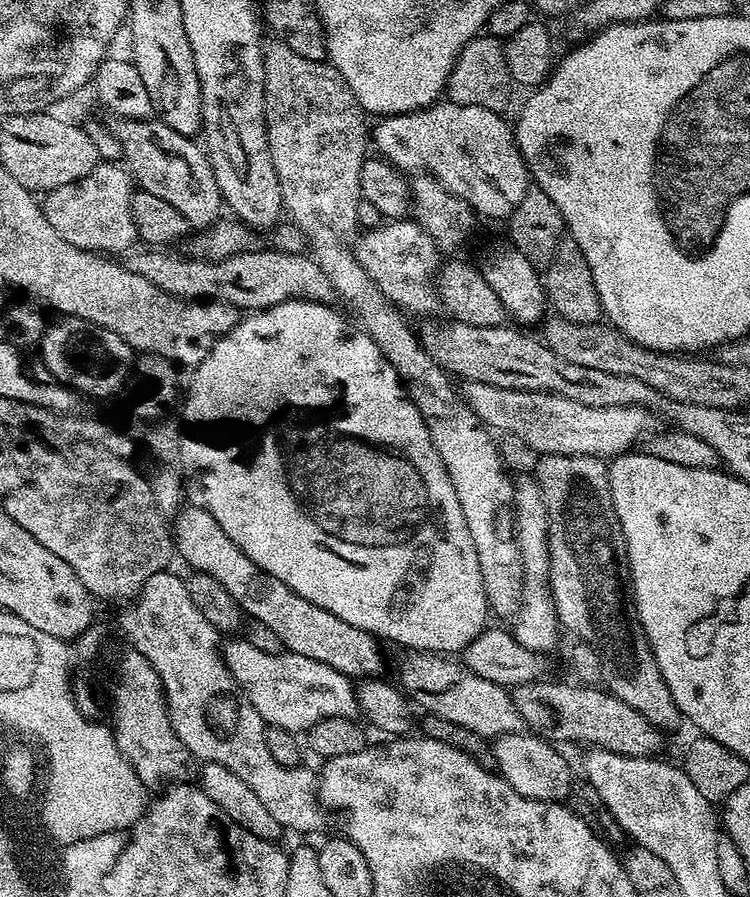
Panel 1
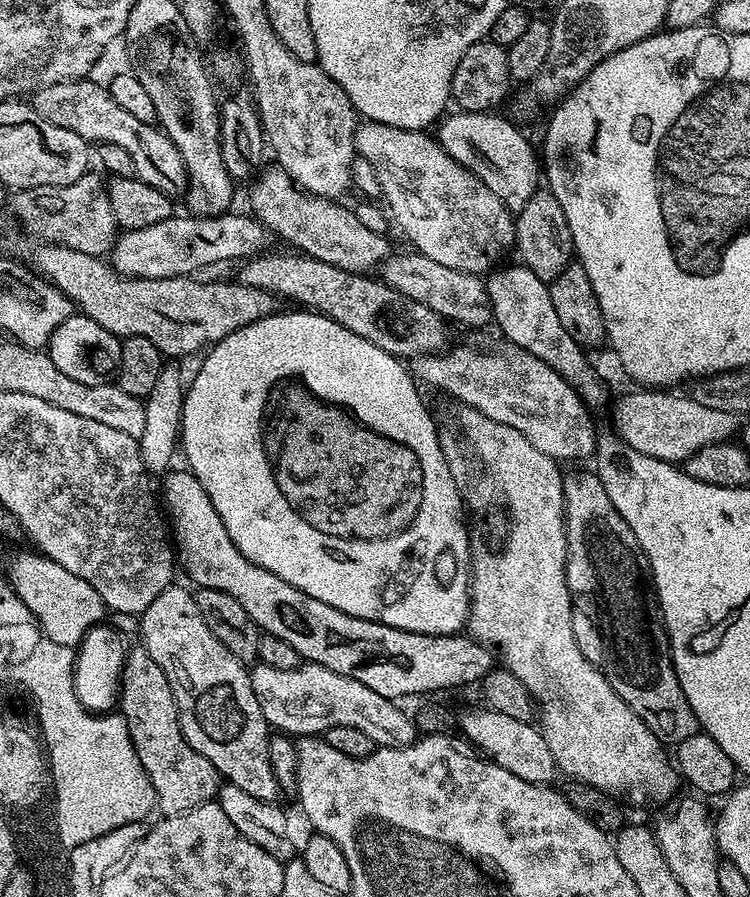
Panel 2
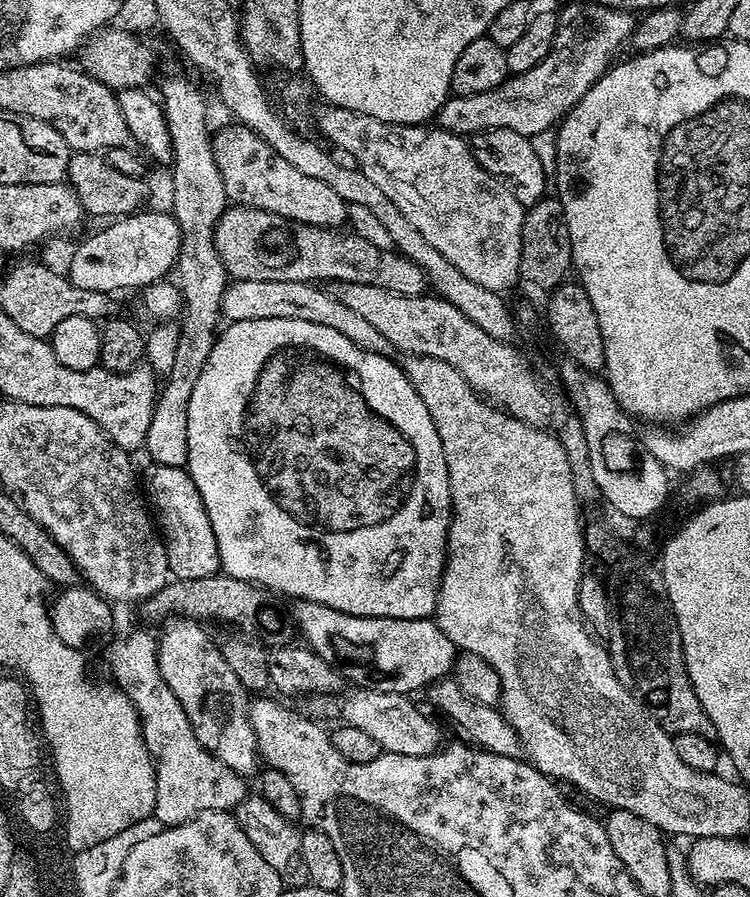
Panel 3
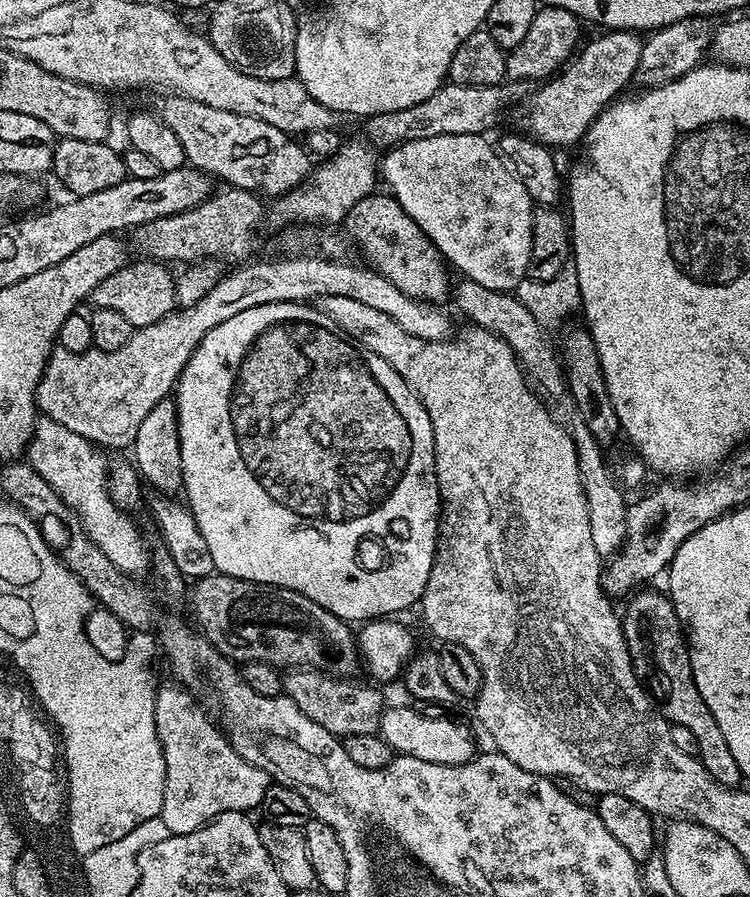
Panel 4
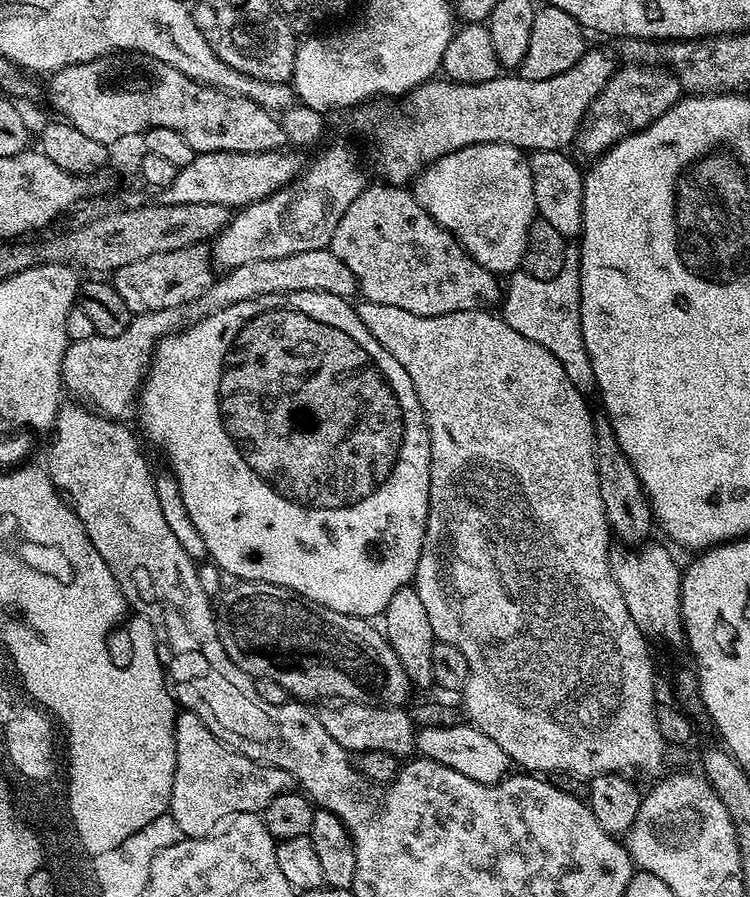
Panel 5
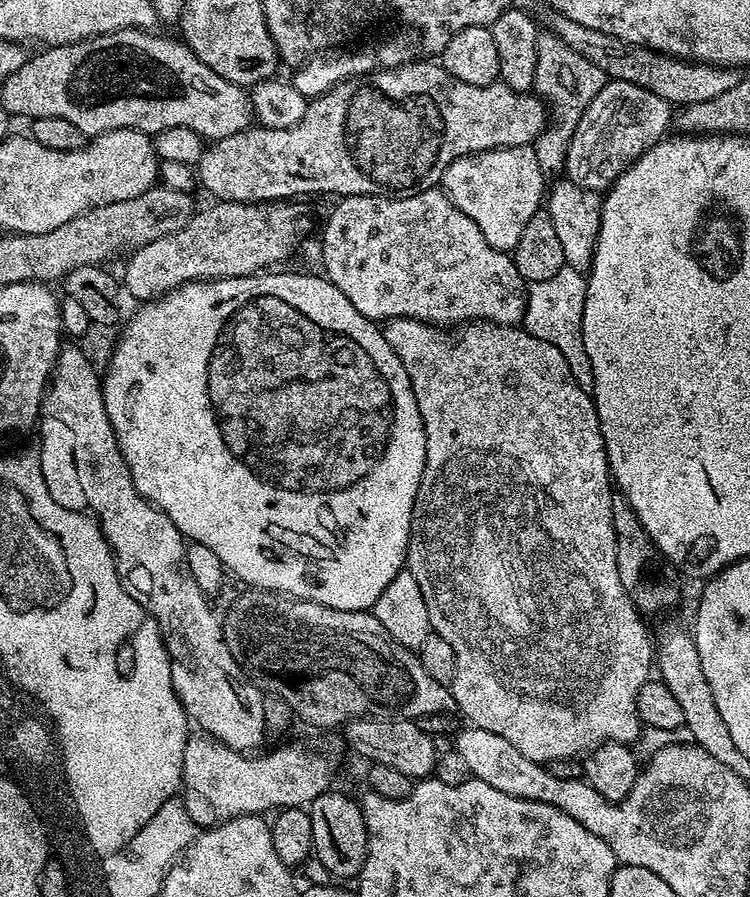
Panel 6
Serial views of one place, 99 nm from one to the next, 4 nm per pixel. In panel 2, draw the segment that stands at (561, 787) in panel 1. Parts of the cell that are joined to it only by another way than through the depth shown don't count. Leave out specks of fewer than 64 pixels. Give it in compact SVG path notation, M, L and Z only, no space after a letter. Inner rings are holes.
M487 706L479 707L468 708L458 716L459 731L464 731L465 738L473 744L471 747L481 748L476 750L483 753L492 763L502 766L502 770L510 770L510 774L522 778L522 782L551 785L552 779L558 776L558 769L554 754L550 754L550 746L546 746L546 738L539 727L526 720L498 714Z

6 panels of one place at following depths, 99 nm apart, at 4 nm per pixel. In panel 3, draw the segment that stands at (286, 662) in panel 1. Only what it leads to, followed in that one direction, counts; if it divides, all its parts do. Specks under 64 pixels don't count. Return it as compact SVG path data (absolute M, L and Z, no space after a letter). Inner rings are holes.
M352 690L340 708L340 720L350 726L358 726L358 730L366 730L371 734L374 742L385 752L394 754L410 754L411 756L429 756L432 752L439 752L442 747L440 741L440 728L435 724L435 719L422 714L420 704L415 699L409 698L403 692L369 692L367 690Z

